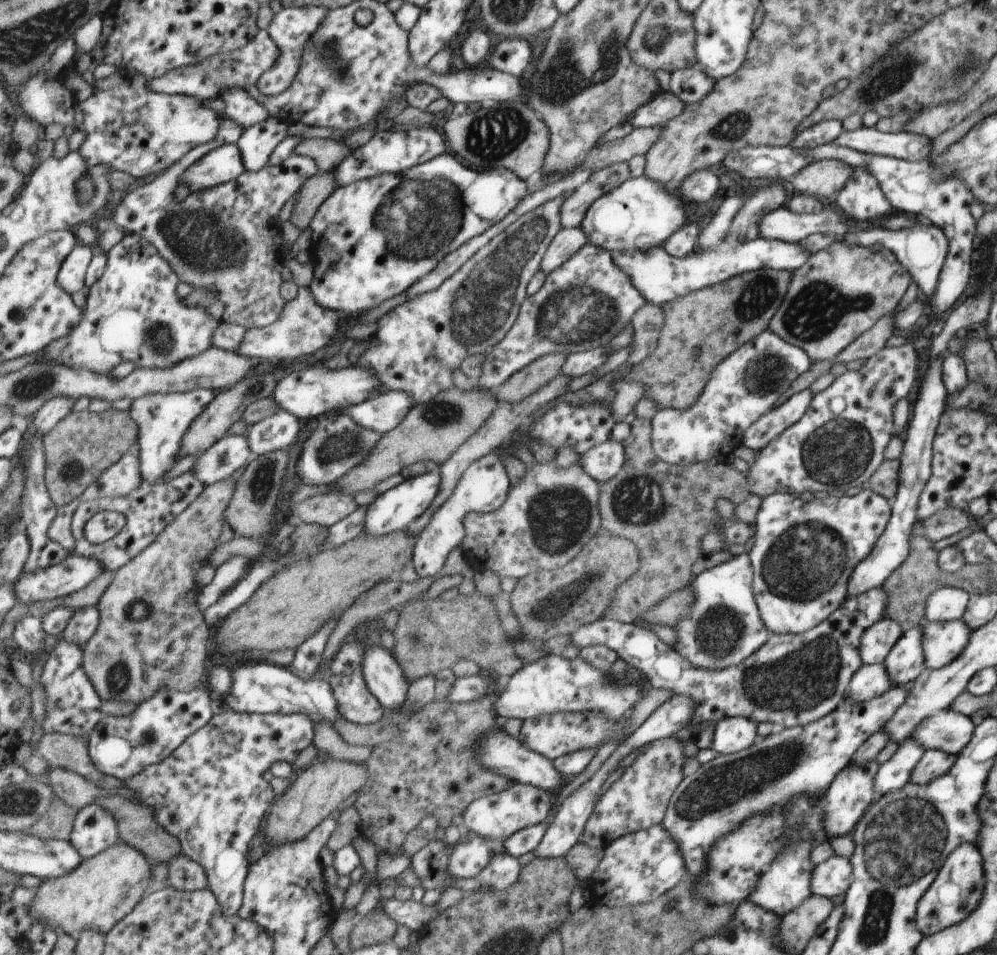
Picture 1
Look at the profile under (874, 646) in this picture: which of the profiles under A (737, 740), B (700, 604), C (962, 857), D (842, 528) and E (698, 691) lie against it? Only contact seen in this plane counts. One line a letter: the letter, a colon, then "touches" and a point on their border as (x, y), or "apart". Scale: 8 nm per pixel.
A: apart
B: apart
C: apart
D: apart
E: touches (860, 637)

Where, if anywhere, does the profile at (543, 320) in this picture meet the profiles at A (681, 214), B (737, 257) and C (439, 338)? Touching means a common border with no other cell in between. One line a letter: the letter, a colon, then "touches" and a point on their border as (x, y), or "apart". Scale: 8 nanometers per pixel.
A: touches (598, 246)
B: touches (626, 275)
C: touches (510, 327)

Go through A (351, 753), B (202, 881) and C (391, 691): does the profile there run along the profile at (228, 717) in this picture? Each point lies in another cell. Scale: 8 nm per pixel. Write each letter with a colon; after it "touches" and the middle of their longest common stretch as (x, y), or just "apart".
A: touches (312, 732)
B: touches (200, 863)
C: apart

